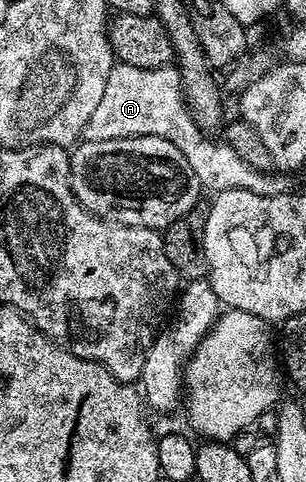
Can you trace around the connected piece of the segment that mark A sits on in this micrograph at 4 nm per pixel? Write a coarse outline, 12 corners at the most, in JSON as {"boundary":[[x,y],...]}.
{"boundary":[[113,64],[85,141],[161,137],[205,190],[282,195],[227,143],[207,141],[179,68]]}

